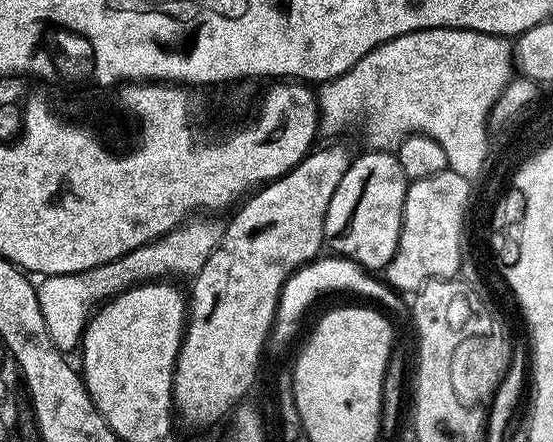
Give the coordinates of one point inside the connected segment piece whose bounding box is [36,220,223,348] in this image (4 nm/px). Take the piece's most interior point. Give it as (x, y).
(64, 300)

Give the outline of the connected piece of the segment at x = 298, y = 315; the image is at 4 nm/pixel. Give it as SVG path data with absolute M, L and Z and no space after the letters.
M335 254L326 256L319 257L311 264L298 268L284 284L282 291L280 291L279 305L276 307L276 320L272 329L275 339L276 337L280 340L288 339L297 330L306 310L326 292L346 291L360 296L370 296L384 304L385 306L382 306L387 311L401 308L401 300L403 300L401 295L382 280L380 282L372 278L373 275L360 264Z

